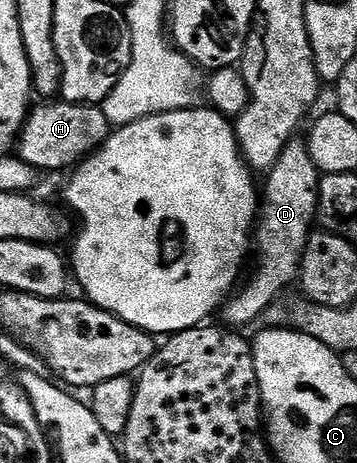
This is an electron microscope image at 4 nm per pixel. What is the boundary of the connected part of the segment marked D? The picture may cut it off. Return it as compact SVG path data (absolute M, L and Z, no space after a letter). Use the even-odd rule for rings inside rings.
M294 139L290 141L289 146L283 151L283 155L279 157L272 169L268 170L265 181L265 189L263 185L263 196L259 201L259 220L255 225L255 257L257 253L257 273L253 273L249 277L249 282L242 284L228 298L227 304L224 306L225 313L224 324L229 327L241 327L237 325L249 325L252 321L260 322L264 318L268 309L278 304L282 300L281 292L288 287L289 284L298 280L301 271L301 260L305 254L305 248L309 242L311 234L315 229L317 221L317 196L319 195L319 187L321 186L322 174L315 167L315 163L309 154L308 144L302 143L300 140Z

